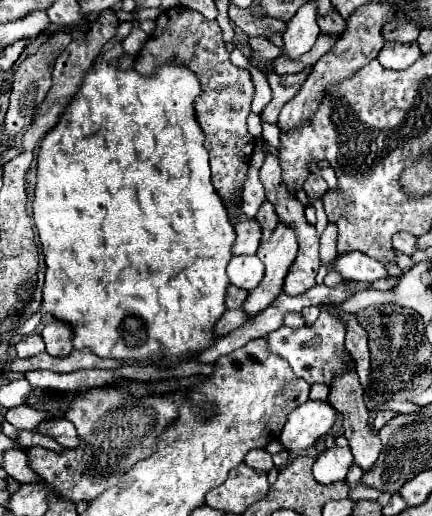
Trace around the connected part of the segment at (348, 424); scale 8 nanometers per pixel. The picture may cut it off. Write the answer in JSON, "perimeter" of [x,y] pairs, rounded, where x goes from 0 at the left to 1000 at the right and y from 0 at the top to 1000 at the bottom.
{"perimeter":[[[810,719],[806,727],[769,738],[759,777],[796,808],[796,847],[810,855],[810,870],[819,878],[819,897],[829,897],[843,913],[852,913],[852,905],[861,905],[866,893],[875,890],[884,859],[880,859],[870,835],[852,824],[852,793],[843,785],[843,750],[833,746],[824,719]]]}

